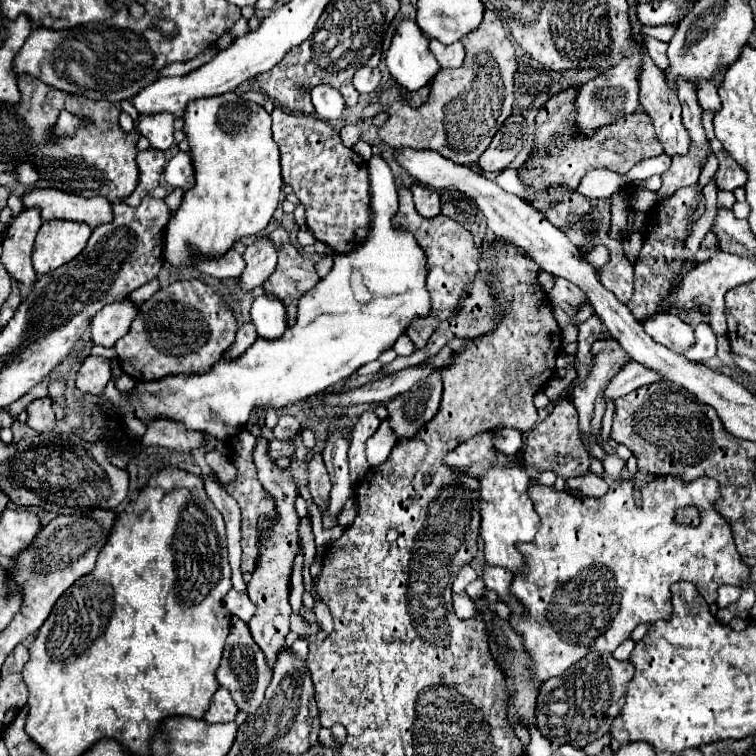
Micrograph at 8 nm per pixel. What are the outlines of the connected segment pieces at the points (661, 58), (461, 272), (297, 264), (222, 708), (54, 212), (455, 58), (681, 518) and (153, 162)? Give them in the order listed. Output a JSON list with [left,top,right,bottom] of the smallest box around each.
[[643,36,669,74],[393,188,481,348],[263,244,319,328],[203,688,237,724],[23,188,113,228],[431,40,465,68],[676,506,700,525],[123,150,165,206]]

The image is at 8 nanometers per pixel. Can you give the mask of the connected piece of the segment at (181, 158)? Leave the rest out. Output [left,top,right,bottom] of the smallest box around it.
[165,152,195,192]

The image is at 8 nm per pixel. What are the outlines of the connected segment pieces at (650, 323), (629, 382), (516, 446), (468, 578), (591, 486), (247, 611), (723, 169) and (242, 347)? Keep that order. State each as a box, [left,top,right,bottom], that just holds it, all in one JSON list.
[[645,314,695,354],[605,362,661,400],[493,428,523,454],[453,564,477,592],[567,474,609,498],[223,588,257,622],[715,152,747,190],[223,321,257,359]]

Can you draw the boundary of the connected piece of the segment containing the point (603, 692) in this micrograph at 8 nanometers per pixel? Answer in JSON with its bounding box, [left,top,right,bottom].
[535,652,633,748]

